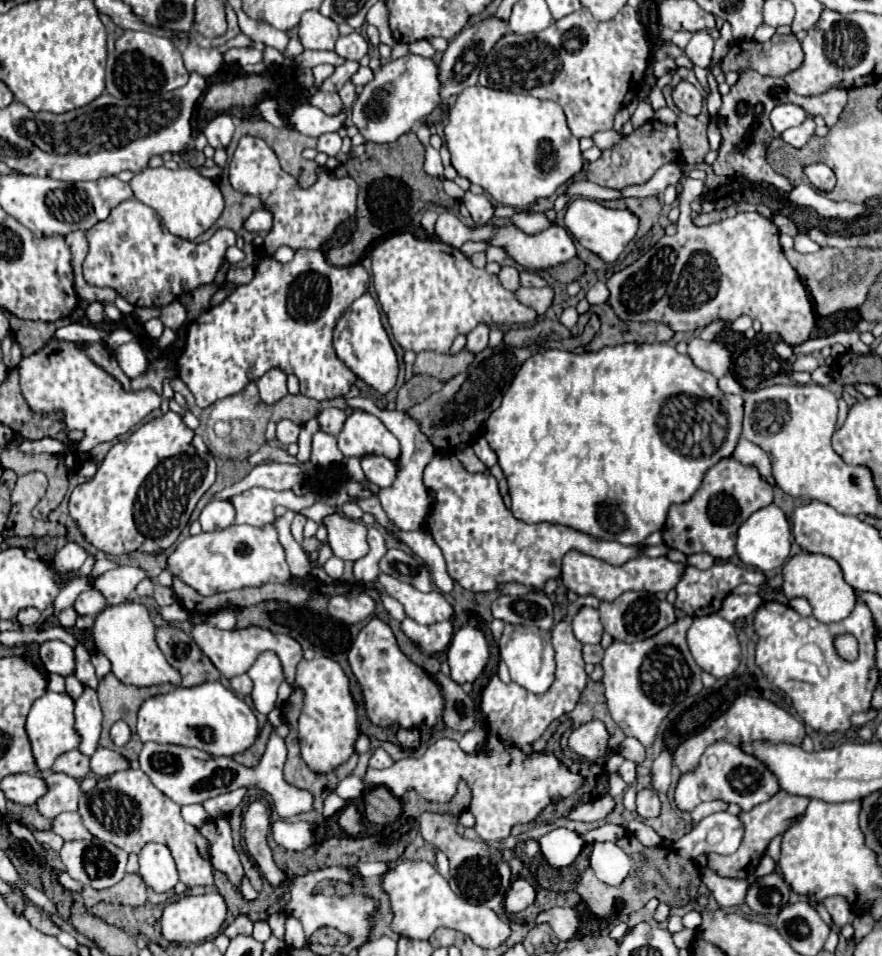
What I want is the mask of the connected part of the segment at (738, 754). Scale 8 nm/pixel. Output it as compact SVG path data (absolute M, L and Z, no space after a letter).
M718 741L704 751L694 771L680 775L676 789L674 789L674 805L680 811L694 811L694 807L704 801L720 799L724 803L740 805L742 811L750 811L752 807L768 801L778 791L780 787L776 783L776 777L768 771L764 763L760 763L752 755L746 755L732 743Z

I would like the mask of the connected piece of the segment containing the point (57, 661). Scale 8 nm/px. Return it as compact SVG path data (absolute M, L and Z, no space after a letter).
M46 641L40 647L40 659L48 673L68 677L74 673L74 651L62 641Z

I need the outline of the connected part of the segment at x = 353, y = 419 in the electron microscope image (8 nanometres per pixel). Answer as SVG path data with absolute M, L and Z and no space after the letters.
M352 411L338 435L338 447L344 457L382 455L394 465L400 457L400 441L384 427L384 423L366 411Z

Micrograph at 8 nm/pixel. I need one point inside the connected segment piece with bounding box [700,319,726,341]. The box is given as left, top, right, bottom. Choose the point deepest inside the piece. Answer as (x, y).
(715, 327)

